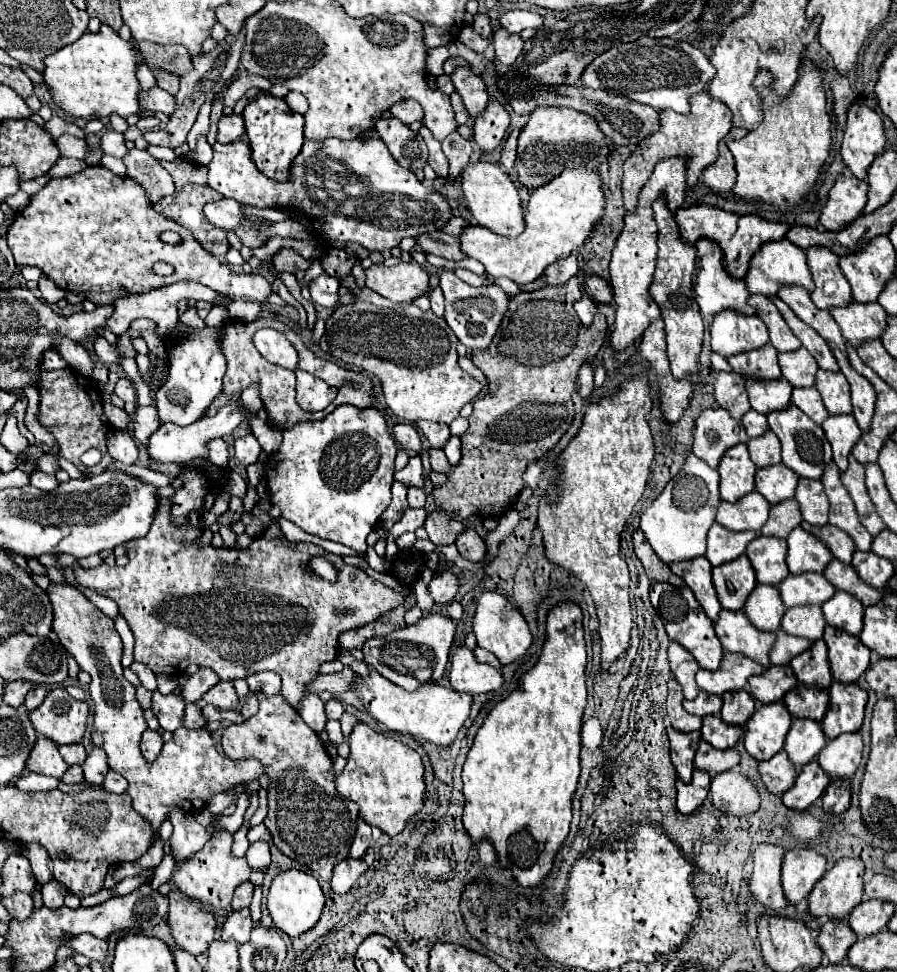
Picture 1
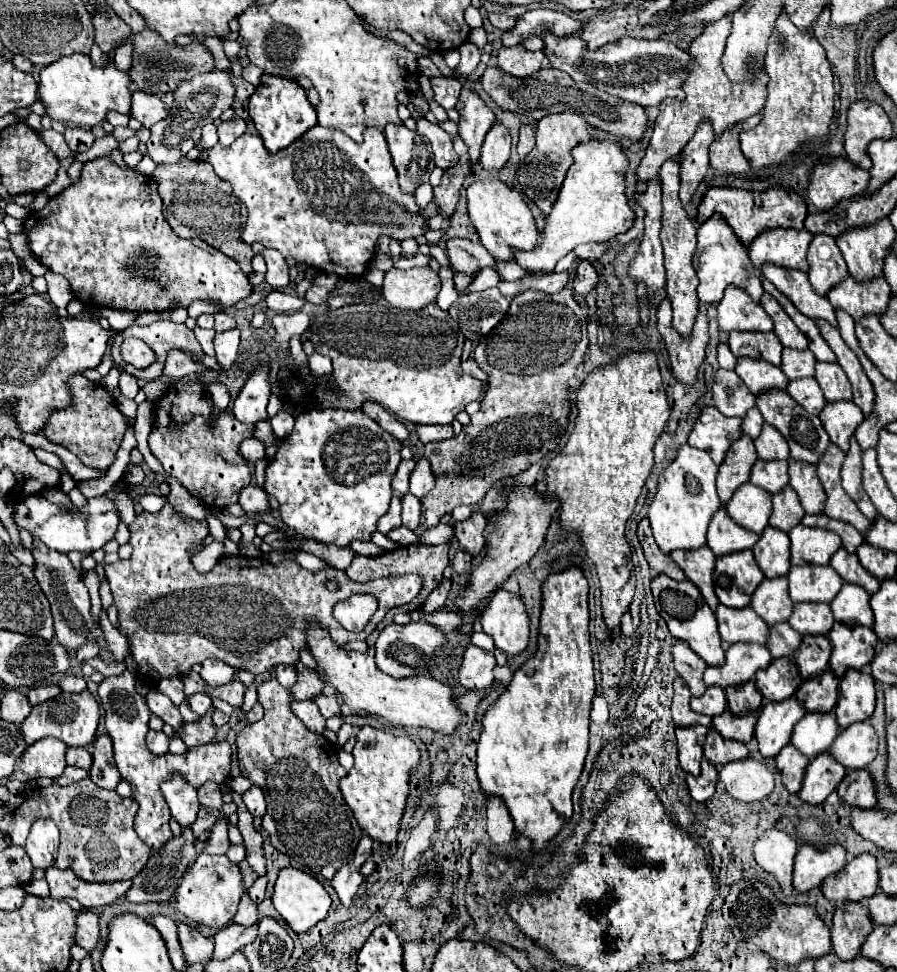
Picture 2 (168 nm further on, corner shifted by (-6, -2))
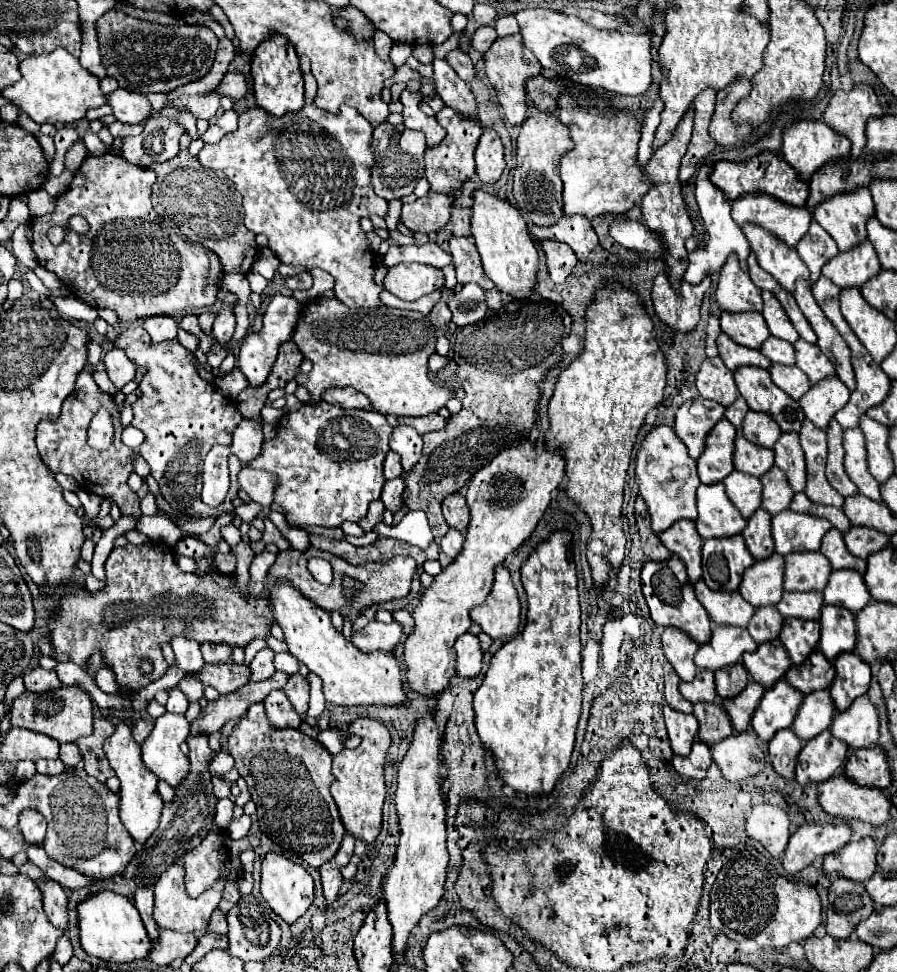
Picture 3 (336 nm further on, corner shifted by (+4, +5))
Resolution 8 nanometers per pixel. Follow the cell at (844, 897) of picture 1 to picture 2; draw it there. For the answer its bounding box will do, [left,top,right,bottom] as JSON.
[821,854,879,904]

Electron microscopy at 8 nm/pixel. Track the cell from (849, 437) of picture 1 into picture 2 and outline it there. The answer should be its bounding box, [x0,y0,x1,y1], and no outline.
[819,402,865,452]

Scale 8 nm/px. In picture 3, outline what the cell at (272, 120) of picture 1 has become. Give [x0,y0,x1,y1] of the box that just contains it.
[251,33,303,117]

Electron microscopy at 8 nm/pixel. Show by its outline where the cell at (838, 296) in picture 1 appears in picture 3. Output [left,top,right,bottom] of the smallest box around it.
[795,219,839,283]

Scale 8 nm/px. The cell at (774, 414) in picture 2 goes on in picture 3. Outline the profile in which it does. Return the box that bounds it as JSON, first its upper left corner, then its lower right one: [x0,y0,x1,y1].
[735,367,805,431]

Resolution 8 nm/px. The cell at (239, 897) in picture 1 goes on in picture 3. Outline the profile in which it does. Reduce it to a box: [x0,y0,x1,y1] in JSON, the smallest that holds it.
[207,911,227,935]

